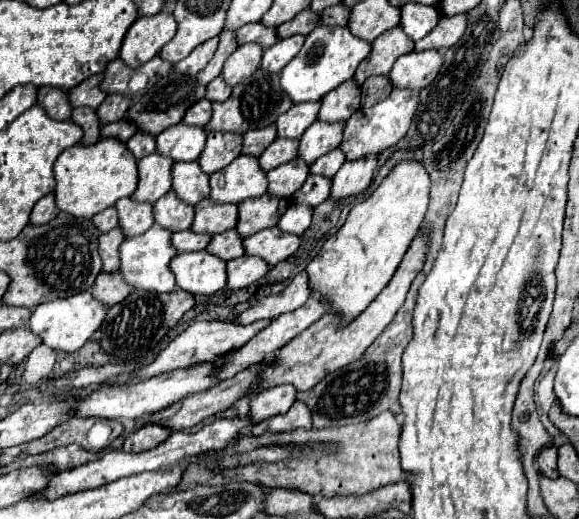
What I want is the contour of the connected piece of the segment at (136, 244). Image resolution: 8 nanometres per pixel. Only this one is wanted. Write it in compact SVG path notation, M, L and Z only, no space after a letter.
M153 225L139 237L125 239L119 247L119 257L121 257L121 269L119 273L123 275L125 283L131 285L133 289L145 289L145 291L157 291L157 293L169 293L175 289L175 277L171 277L171 271L167 271L167 263L177 255L175 249L171 249L169 243L171 231Z

